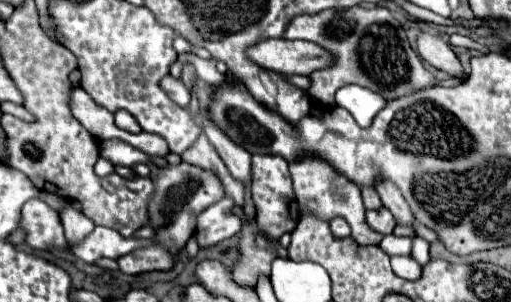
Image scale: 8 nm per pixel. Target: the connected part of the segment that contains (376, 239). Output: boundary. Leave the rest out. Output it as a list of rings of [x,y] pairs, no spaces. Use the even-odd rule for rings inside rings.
[[[301,157],[301,161],[289,163],[289,173],[293,179],[293,189],[295,189],[301,213],[317,213],[325,221],[331,221],[341,215],[351,225],[351,237],[359,245],[379,245],[381,243],[383,235],[373,231],[365,221],[365,209],[381,207],[381,199],[373,187],[361,187],[359,191],[359,187],[353,185],[353,181],[349,181],[347,177],[341,177],[341,173],[337,173],[337,169],[333,169],[327,161],[321,161],[321,157]]]

